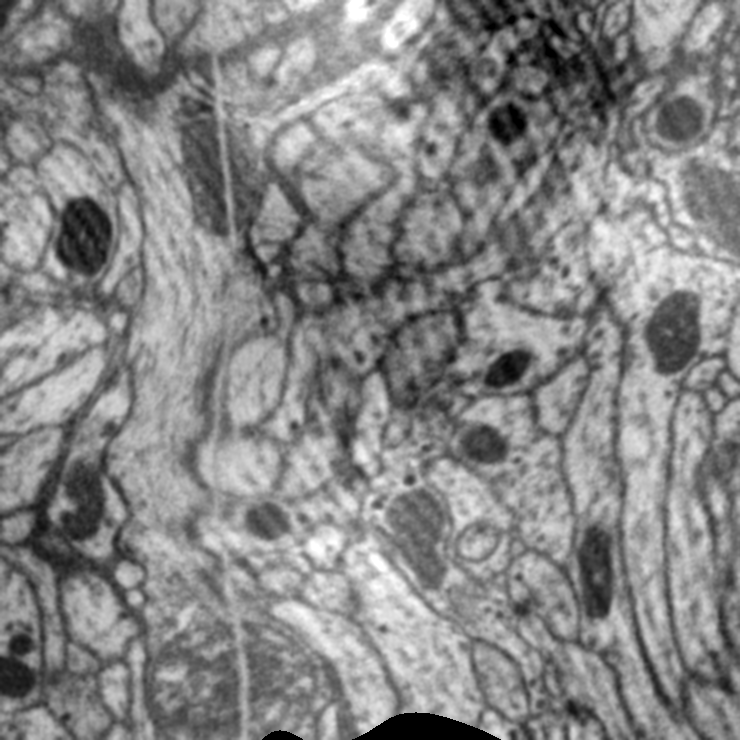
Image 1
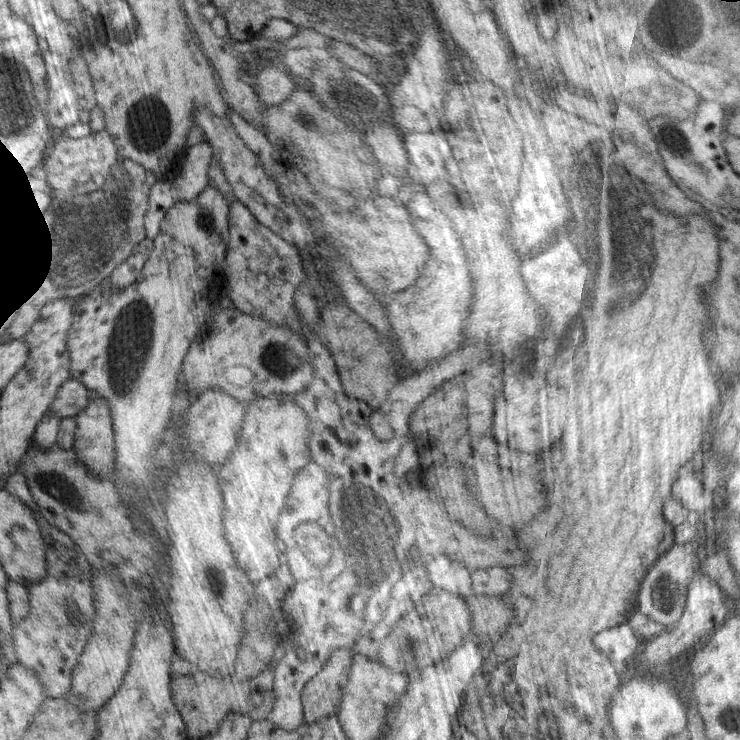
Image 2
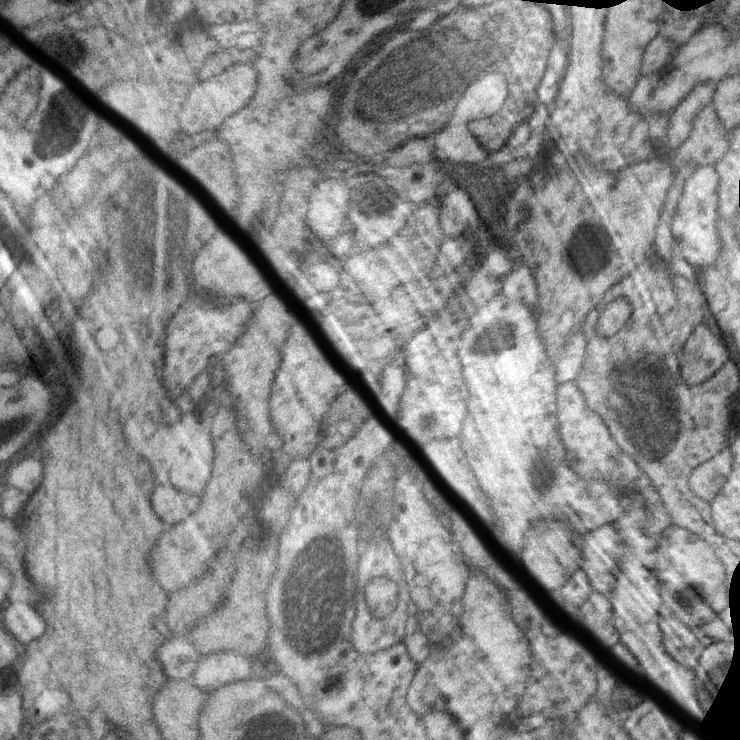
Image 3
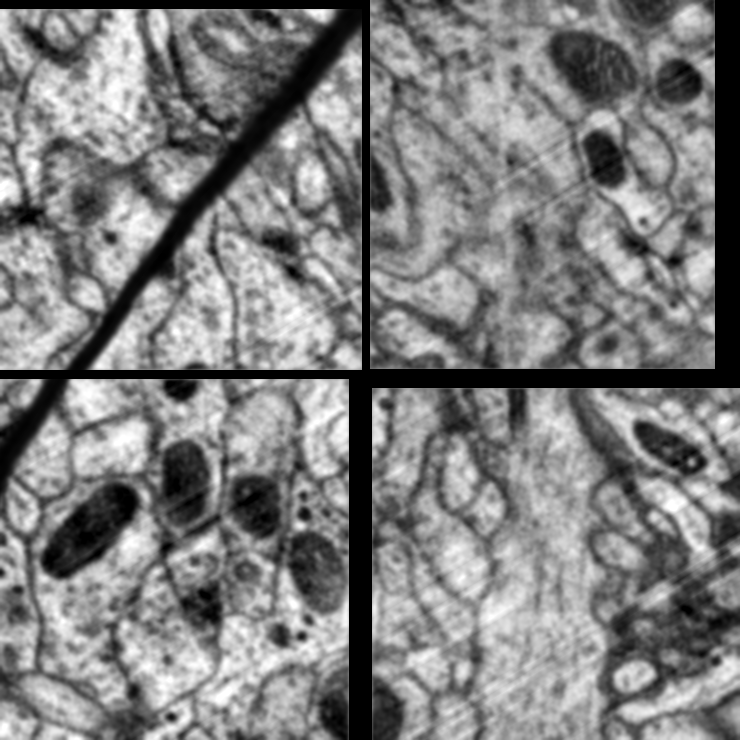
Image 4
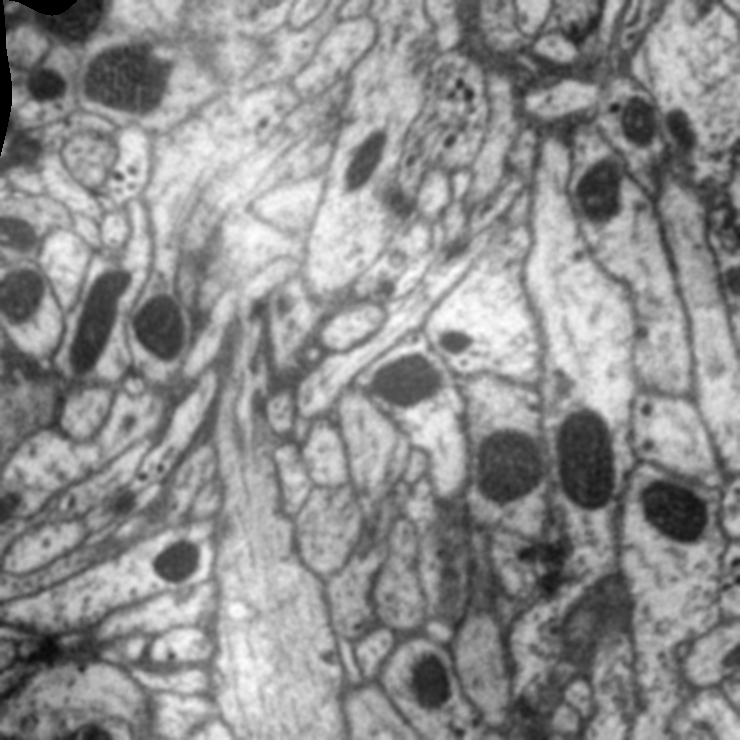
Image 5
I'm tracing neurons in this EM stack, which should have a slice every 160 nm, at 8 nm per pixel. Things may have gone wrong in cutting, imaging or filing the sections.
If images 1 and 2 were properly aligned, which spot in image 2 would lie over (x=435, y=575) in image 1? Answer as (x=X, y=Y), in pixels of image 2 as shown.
(x=364, y=587)

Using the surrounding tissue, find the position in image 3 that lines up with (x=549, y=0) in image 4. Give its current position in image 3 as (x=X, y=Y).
(x=95, y=4)

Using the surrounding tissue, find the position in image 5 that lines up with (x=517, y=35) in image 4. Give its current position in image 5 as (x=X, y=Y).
(x=209, y=47)

